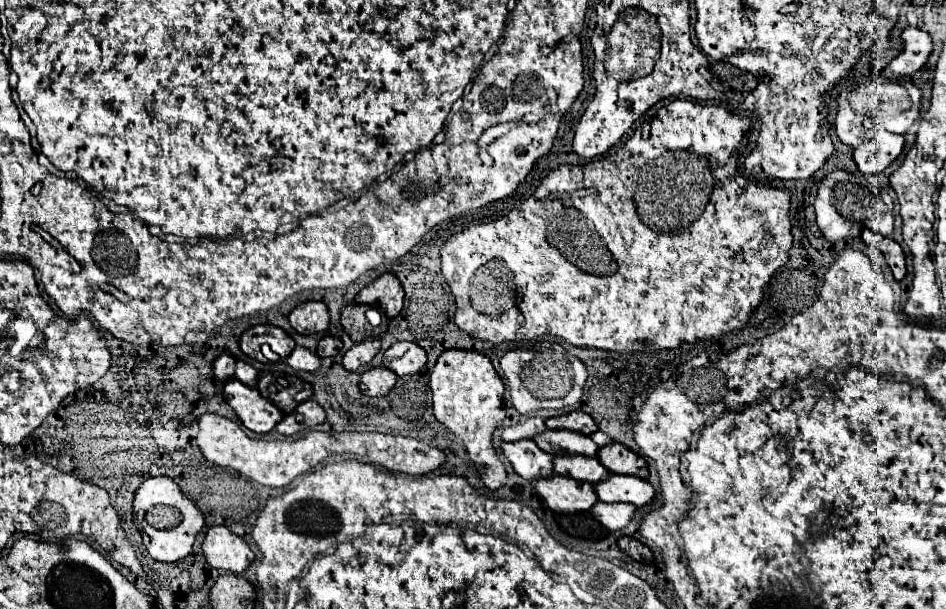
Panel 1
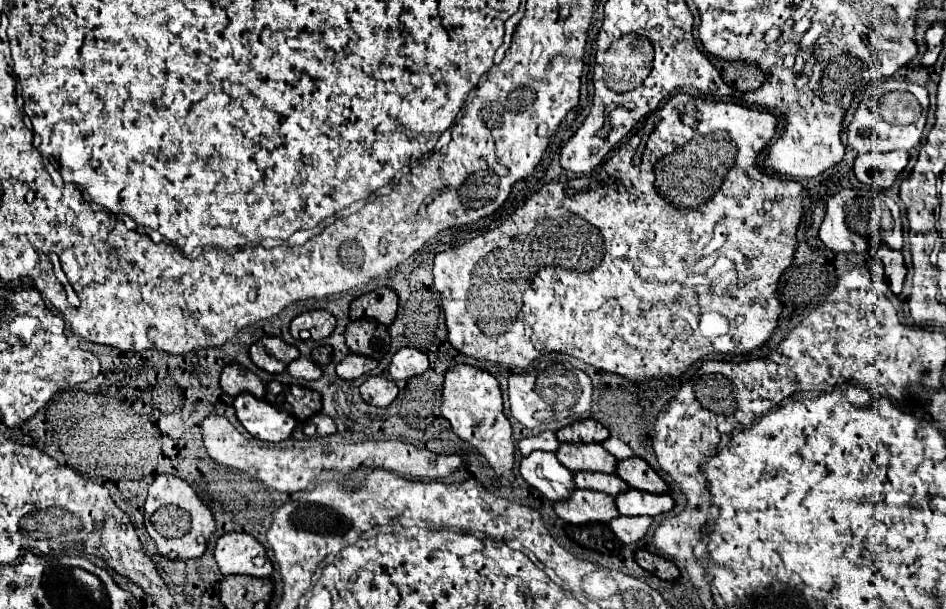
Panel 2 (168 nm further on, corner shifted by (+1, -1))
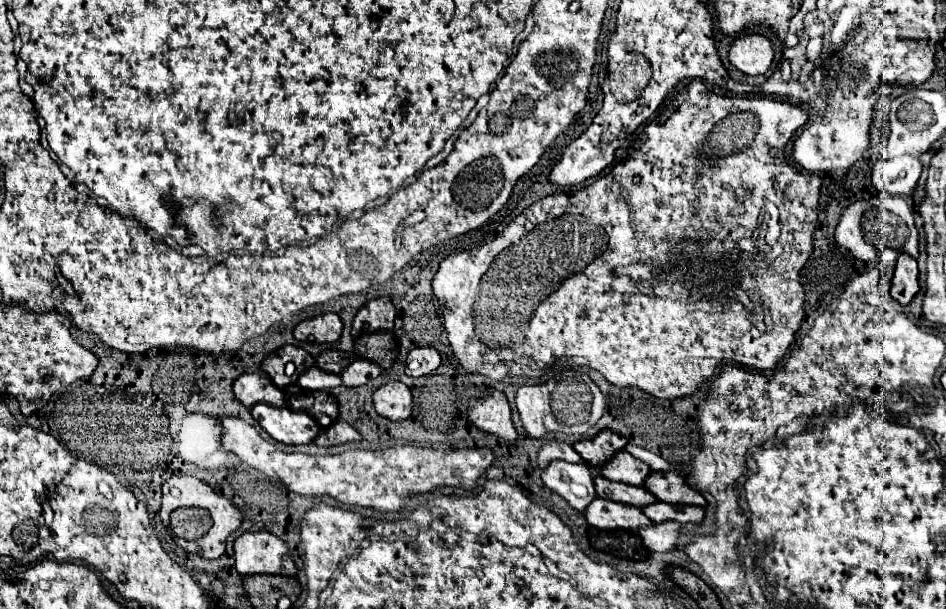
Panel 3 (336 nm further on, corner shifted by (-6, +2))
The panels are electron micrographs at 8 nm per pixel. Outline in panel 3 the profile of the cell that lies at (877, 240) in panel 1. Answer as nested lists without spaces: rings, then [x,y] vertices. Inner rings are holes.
[[[901,254],[897,258],[895,264],[895,276],[893,276],[893,288],[891,288],[891,296],[907,306],[911,302],[911,298],[917,294],[919,290],[919,282],[917,282],[917,262],[915,258],[911,258],[909,254]]]

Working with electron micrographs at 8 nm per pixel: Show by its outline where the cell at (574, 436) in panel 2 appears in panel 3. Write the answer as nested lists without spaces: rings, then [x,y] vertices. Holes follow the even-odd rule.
[[[601,430],[597,436],[593,438],[585,438],[585,440],[577,440],[573,444],[573,448],[581,454],[581,458],[591,464],[591,466],[601,466],[603,462],[607,462],[617,450],[623,450],[627,444],[627,438],[623,438],[621,434],[615,434],[611,430]]]

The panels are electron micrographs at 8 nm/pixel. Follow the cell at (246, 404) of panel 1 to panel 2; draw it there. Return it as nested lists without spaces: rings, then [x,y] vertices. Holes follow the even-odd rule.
[[[242,393],[234,399],[234,409],[244,429],[252,437],[262,441],[284,441],[292,435],[292,431],[298,425],[294,415],[288,415],[286,411],[280,411],[270,403],[260,401],[248,393]]]

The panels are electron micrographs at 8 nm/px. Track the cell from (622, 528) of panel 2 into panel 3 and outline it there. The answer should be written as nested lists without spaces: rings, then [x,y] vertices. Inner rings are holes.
[[[667,520],[667,522],[651,524],[651,528],[639,528],[637,534],[641,536],[645,548],[649,548],[653,552],[665,552],[665,550],[671,550],[677,542],[679,522]]]

